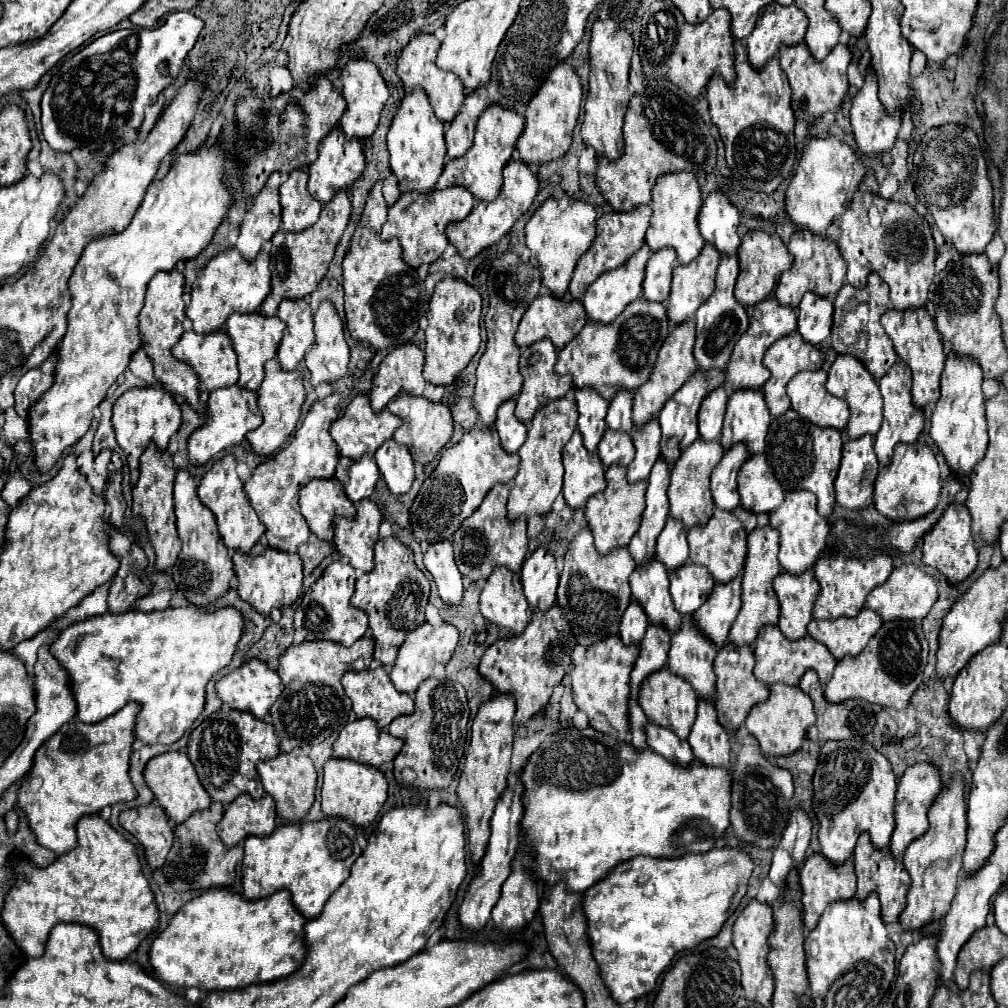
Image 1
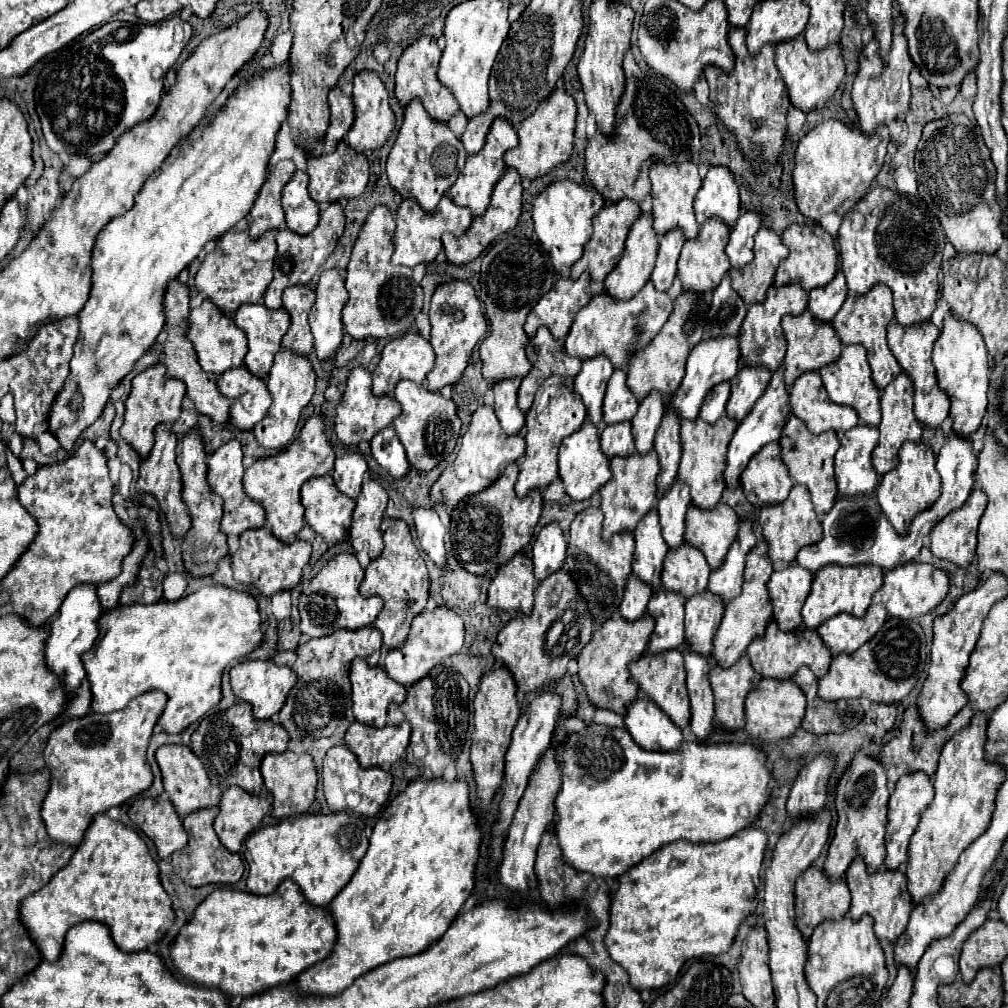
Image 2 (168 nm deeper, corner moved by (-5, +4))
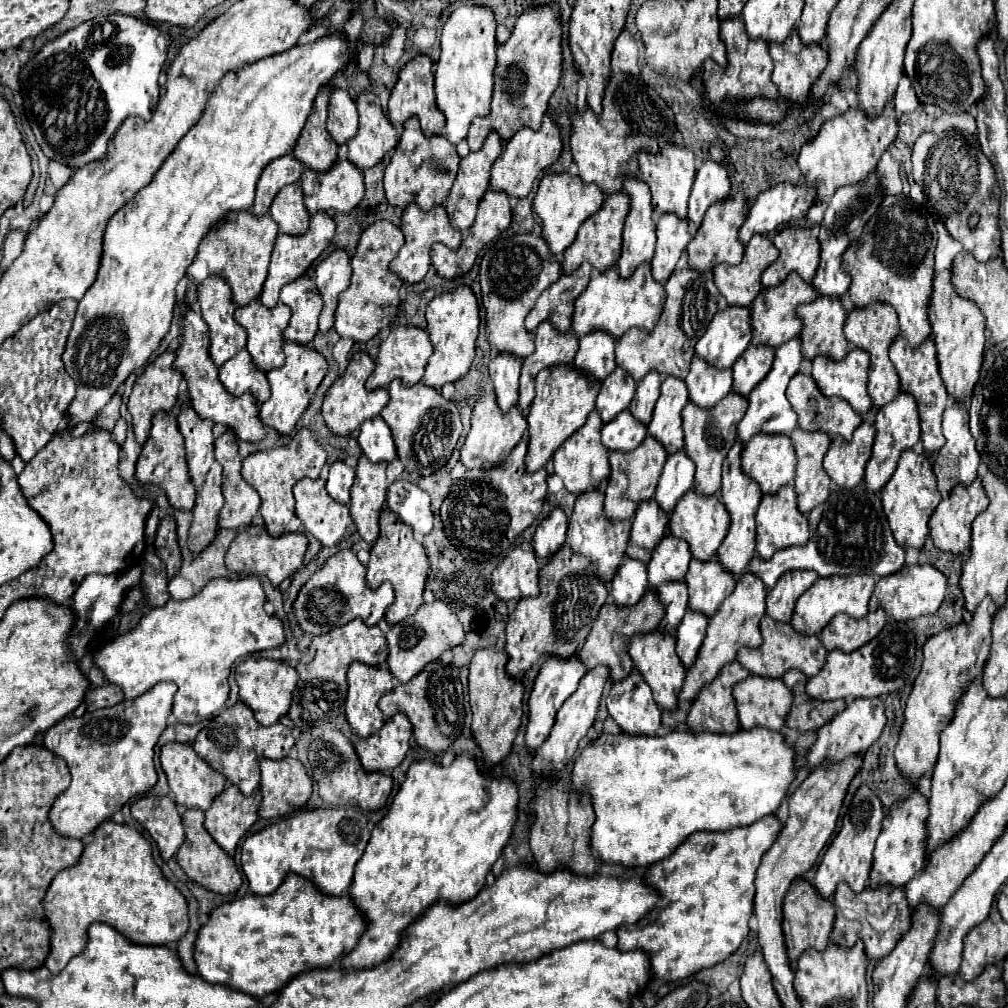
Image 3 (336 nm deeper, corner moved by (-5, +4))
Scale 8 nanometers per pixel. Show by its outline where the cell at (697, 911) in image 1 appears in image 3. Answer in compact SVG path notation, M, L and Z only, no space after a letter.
M765 816L763 820L757 820L749 824L747 828L733 828L725 832L695 832L673 852L673 856L667 856L665 860L649 866L645 872L645 882L649 882L653 888L659 890L661 900L649 916L641 918L639 922L631 926L621 926L617 930L619 936L619 950L643 950L649 954L651 960L651 972L653 978L663 980L683 980L687 976L697 974L703 968L711 968L719 962L723 962L727 956L731 956L739 944L749 934L749 918L753 914L755 897L755 880L757 868L761 862L761 856L771 848L771 844L777 840L781 832L781 822L777 816Z

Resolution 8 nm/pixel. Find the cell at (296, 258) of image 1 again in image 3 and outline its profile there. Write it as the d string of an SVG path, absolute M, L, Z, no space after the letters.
M317 212L311 216L309 220L309 228L305 234L301 236L289 236L289 234L279 234L277 236L277 242L275 242L275 248L273 248L273 254L271 254L271 266L269 266L269 274L267 274L267 280L263 284L263 292L259 296L261 304L267 306L267 308L273 308L277 306L279 302L279 290L297 280L297 276L303 276L307 272L307 268L321 256L323 250L329 248L331 240L333 240L333 234L335 234L335 222L333 218L327 214L327 212Z

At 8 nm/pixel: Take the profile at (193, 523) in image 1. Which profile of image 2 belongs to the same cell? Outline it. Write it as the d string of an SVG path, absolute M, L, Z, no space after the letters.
M191 430L179 444L177 444L177 466L181 470L183 478L183 502L191 514L191 530L185 534L183 540L183 564L185 570L193 578L211 576L217 570L217 564L229 556L227 536L219 530L219 522L223 516L223 500L209 488L207 484L207 462L205 462L205 450L203 440L197 430Z

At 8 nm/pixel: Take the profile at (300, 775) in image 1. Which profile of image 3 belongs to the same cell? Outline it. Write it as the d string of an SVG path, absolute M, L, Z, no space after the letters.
M263 758L261 770L261 818L285 818L307 804L313 790L313 782L299 760Z

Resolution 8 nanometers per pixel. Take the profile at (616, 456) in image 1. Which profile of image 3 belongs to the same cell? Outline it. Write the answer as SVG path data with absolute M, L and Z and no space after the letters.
M629 410L617 414L611 422L603 424L601 428L601 440L603 444L613 452L613 450L635 450L647 434L647 426L631 416Z

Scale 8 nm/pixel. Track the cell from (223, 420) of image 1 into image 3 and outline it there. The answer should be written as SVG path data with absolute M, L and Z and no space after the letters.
M245 348L239 354L235 354L231 360L227 360L223 366L219 366L219 380L233 396L251 392L259 404L269 398L267 376L263 370L259 370L253 364Z

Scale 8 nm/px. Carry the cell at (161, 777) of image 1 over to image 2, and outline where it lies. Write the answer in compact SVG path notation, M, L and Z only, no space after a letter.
M177 744L175 746L163 746L161 750L157 750L155 758L157 758L157 764L159 764L161 774L163 774L165 792L167 792L169 800L173 802L173 806L181 818L195 812L195 810L215 806L219 802L221 790L211 784L201 760L191 752L189 746L177 746Z

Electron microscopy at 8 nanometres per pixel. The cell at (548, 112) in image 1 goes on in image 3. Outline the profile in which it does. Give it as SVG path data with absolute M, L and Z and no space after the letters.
M547 114L537 132L533 132L529 128L523 128L507 144L503 144L501 156L495 160L493 170L491 170L491 178L489 178L491 190L505 192L511 198L525 198L529 194L529 190L533 188L533 180L539 176L539 172L545 170L547 166L551 166L553 162L557 162L557 158L561 154L561 148L563 146L561 146L559 128L551 120L551 116Z

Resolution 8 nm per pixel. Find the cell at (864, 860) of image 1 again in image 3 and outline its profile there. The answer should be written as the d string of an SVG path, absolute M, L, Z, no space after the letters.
M839 884L833 894L833 906L835 922L829 934L829 942L839 948L851 948L857 940L863 940L869 960L879 960L887 956L895 948L897 940L911 928L911 916L909 906L905 904L903 888L865 888L863 892L855 894L849 892L847 884Z

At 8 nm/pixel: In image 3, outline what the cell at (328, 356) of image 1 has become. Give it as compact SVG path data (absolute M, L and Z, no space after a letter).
M339 248L317 264L315 282L317 282L317 288L325 302L321 316L319 316L321 332L327 332L329 328L333 328L337 298L343 290L347 290L349 280L351 280L351 256L345 250Z

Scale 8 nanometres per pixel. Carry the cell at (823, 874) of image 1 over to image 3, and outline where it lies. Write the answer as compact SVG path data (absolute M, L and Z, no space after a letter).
M795 880L789 886L785 900L783 900L783 936L785 936L785 946L787 946L787 958L793 968L795 968L797 958L807 948L815 948L819 952L827 948L833 916L835 916L835 908L833 908L831 900L821 898L809 882Z

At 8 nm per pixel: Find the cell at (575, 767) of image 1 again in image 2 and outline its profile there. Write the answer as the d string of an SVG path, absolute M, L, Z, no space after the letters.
M589 724L581 732L575 732L573 736L569 736L569 740L565 744L559 744L557 764L561 764L559 768L561 768L561 780L563 782L561 782L561 788L559 788L557 798L555 798L555 812L557 812L555 834L557 834L557 840L559 840L563 860L567 864L571 864L573 868L577 868L581 872L589 872L589 874L599 876L599 878L615 878L615 876L623 874L625 870L629 870L631 866L645 860L651 852L655 852L655 850L659 850L665 844L671 844L675 840L685 840L685 842L693 842L693 844L721 842L721 840L733 836L735 832L743 830L745 826L749 826L757 818L759 810L763 808L763 804L769 798L767 784L771 780L771 774L765 768L765 754L751 744L733 742L733 744L715 746L715 744L685 742L677 752L649 752L649 750L641 748L639 744L635 744L631 734L623 728L611 728L611 726L605 726L605 724Z

